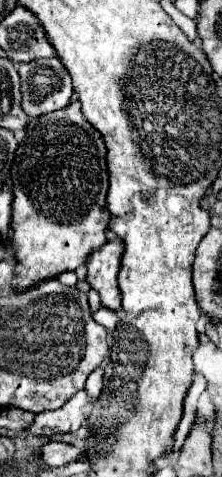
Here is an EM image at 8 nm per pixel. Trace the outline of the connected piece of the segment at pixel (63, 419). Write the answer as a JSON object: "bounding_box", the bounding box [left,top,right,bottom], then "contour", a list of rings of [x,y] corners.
{"bounding_box":[27,390,91,436],"contour":[[[85,390],[77,392],[63,408],[51,410],[51,412],[39,412],[33,420],[31,426],[27,426],[27,432],[33,436],[51,436],[51,434],[65,434],[65,432],[75,432],[83,426],[85,416],[83,416],[83,406],[91,402]]]}

